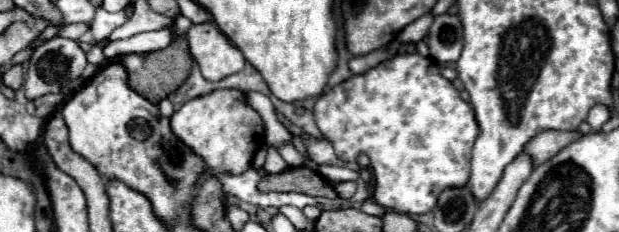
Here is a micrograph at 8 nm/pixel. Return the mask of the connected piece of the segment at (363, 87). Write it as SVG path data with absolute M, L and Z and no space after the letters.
M419 52L397 54L369 72L351 76L349 80L333 86L315 102L313 116L323 138L333 144L339 160L355 162L359 154L369 156L375 174L373 198L385 208L403 214L427 214L435 208L441 190L463 186L469 180L471 150L479 134L473 108L463 102L459 90L441 76L441 66Z

